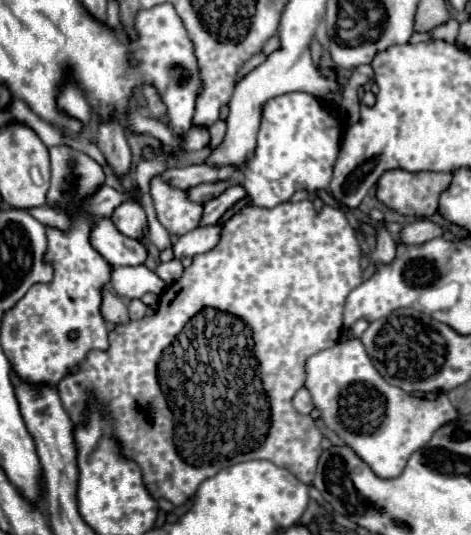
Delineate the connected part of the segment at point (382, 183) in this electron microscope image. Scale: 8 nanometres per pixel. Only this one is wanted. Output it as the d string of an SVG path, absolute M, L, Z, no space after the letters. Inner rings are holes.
M391 170L391 172L385 172L377 182L377 198L399 214L429 218L437 212L439 196L449 188L451 178L453 178L451 174L441 174L441 172L411 174L411 172L403 172L403 170Z

